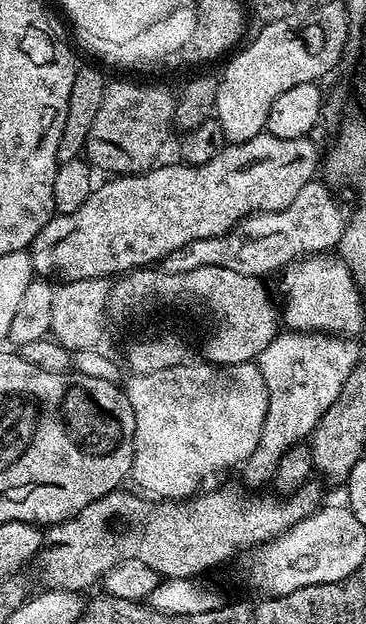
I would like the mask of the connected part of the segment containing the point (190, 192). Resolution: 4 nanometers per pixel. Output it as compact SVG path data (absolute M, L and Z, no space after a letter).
M263 133L243 143L226 146L223 151L216 153L216 157L212 157L212 161L204 161L204 165L189 167L187 163L173 161L174 163L168 164L167 167L155 165L150 170L143 171L140 175L119 175L107 178L108 181L103 187L102 184L95 186L93 193L88 197L88 201L84 201L84 205L80 205L80 209L76 209L76 213L55 214L54 218L48 221L48 225L44 225L44 229L40 229L40 233L36 233L32 244L35 272L42 277L59 275L59 280L62 281L109 280L110 275L120 277L128 271L159 264L176 249L184 249L184 245L188 245L192 241L200 241L208 237L220 237L224 233L231 231L237 223L247 219L250 215L258 214L259 211L279 211L284 209L288 205L292 205L292 201L296 201L296 193L300 193L300 189L304 189L304 185L311 183L317 176L314 174L320 171L320 151L318 155L318 147L312 140L313 138L310 137L305 139L281 139Z

